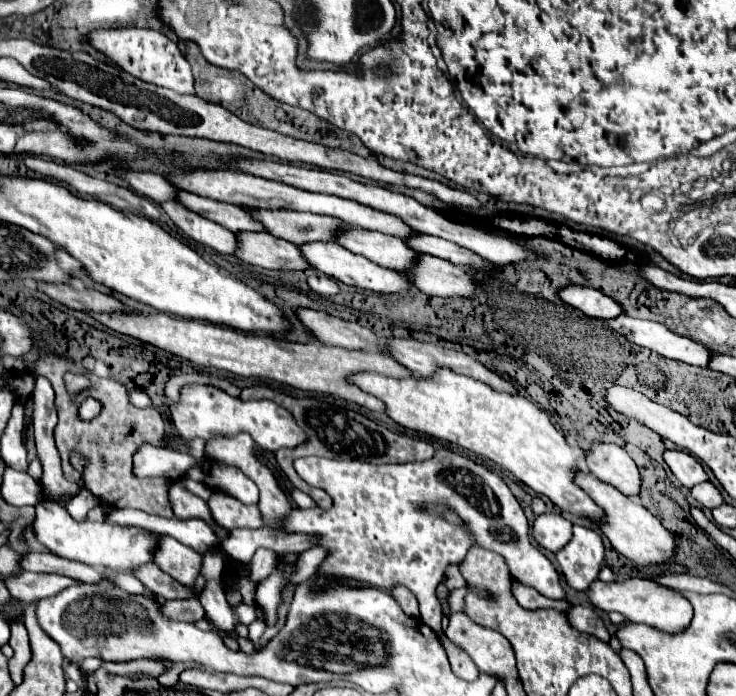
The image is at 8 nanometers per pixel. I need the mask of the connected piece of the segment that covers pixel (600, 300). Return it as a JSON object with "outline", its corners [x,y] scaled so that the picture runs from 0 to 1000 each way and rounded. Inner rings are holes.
{"outline":[[[773,407],[773,409],[762,412],[757,418],[757,424],[768,438],[787,444],[806,458],[830,458],[830,455],[846,450],[846,444],[830,427],[825,427],[803,412]]]}

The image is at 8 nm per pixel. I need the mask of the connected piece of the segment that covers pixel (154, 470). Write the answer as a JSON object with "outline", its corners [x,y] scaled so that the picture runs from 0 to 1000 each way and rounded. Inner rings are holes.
{"outline":[[[202,636],[192,639],[181,654],[181,680],[183,685],[224,685],[240,688],[243,682],[251,682],[257,671],[265,668],[265,659],[254,651],[224,645],[224,642],[208,642]]]}

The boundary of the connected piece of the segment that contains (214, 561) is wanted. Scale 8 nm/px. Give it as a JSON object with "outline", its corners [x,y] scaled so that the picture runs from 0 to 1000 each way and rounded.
{"outline":[[[298,789],[281,792],[276,797],[276,815],[273,826],[279,832],[276,849],[273,849],[273,869],[279,875],[279,886],[270,892],[262,892],[265,901],[274,907],[319,907],[319,892],[327,892],[338,898],[349,889],[346,872],[341,869],[325,869],[319,878],[306,864],[306,818],[308,818],[308,797]]]}

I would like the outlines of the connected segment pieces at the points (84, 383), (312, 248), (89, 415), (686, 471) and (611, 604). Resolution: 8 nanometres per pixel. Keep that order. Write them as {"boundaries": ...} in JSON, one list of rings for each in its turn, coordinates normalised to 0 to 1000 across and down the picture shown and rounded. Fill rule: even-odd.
{"boundaries":[[[[88,539],[88,550],[91,550],[91,559],[96,562],[96,565],[105,565],[107,559],[113,559],[113,556],[121,556],[121,547],[118,547],[118,542],[107,542],[107,539]]],[[[423,346],[423,349],[406,352],[406,361],[412,364],[414,375],[417,375],[425,386],[431,386],[431,389],[436,389],[436,392],[442,392],[442,395],[447,395],[447,398],[452,398],[452,401],[461,401],[461,404],[466,404],[466,407],[471,407],[471,409],[480,409],[480,412],[504,415],[504,418],[515,418],[515,421],[537,421],[537,418],[548,418],[548,415],[556,412],[553,398],[542,395],[539,389],[515,384],[515,381],[504,378],[501,372],[496,372],[496,369],[490,369],[490,366],[482,366],[482,364],[461,355],[458,349]]],[[[118,570],[110,582],[107,582],[107,599],[110,605],[124,605],[129,602],[135,593],[140,591],[140,579],[129,570]]],[[[917,645],[917,648],[904,648],[904,651],[901,651],[901,659],[904,659],[904,665],[909,668],[909,674],[914,677],[914,682],[917,682],[917,685],[925,691],[925,697],[933,700],[933,703],[944,700],[947,694],[963,691],[955,668],[952,668],[942,654],[936,654],[936,651],[931,651],[931,648],[923,648],[923,645]]],[[[855,829],[852,835],[833,835],[833,838],[808,835],[800,849],[800,864],[806,866],[806,872],[817,878],[825,878],[825,881],[841,878],[857,895],[876,895],[906,909],[925,907],[925,901],[933,901],[933,895],[939,895],[942,889],[942,872],[931,855],[898,838],[890,838],[879,829]]]]}

